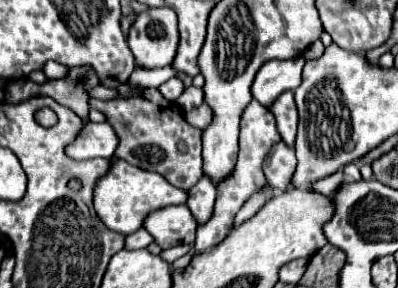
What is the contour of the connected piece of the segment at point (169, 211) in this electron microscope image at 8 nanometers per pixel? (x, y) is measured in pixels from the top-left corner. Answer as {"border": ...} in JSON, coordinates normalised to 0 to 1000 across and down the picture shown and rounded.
{"border":[[[467,712],[407,719],[377,740],[362,767],[362,795],[407,865],[427,865],[457,844],[487,844],[487,788],[492,760]]]}

